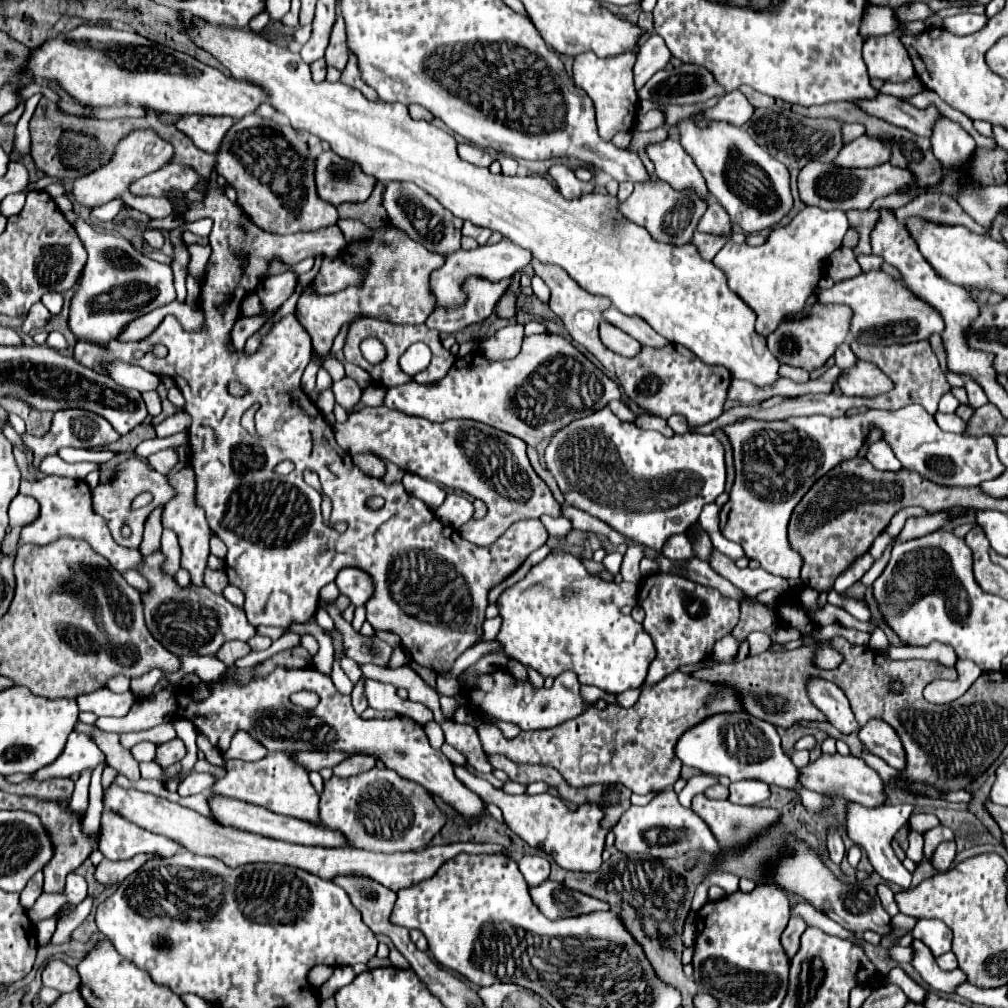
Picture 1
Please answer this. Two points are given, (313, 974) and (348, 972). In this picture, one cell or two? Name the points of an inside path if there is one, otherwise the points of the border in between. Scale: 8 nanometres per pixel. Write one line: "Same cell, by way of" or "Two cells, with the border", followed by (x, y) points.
Two cells, with the border (314, 989), (318, 988), (319, 986), (322, 986), (323, 984), (325, 984), (327, 980), (329, 980), (330, 975), (332, 975), (333, 973), (333, 966)

